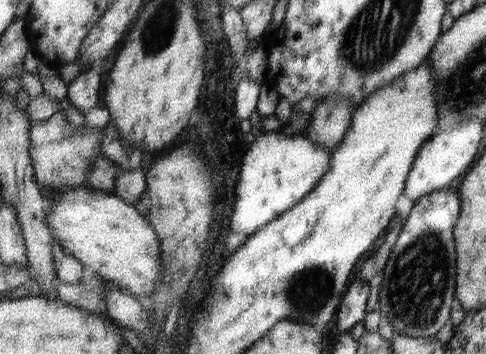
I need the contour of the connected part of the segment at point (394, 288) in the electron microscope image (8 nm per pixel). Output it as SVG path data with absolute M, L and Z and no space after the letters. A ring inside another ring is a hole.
M458 189L434 191L414 203L409 217L402 226L388 264L380 276L384 284L380 288L382 306L379 311L392 324L394 334L410 335L414 338L435 338L438 330L450 320L452 302L457 299L458 256L456 256L456 242L454 242L454 226L460 218L460 212L462 212L462 199Z

